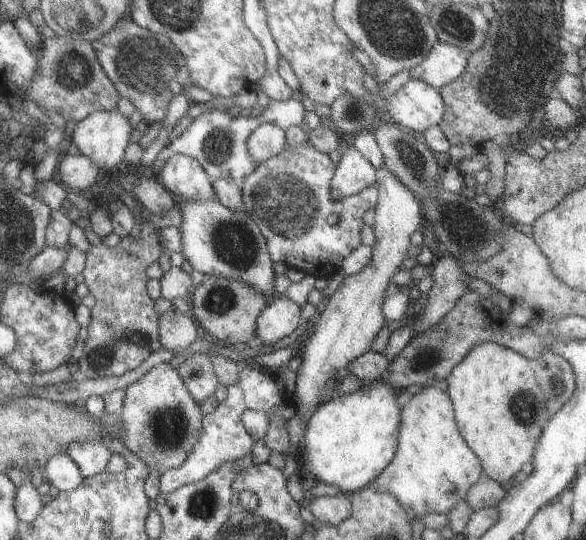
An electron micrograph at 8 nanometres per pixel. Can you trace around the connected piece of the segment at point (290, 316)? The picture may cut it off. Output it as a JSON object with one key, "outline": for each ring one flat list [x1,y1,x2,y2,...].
{"outline":[[276,296,257,318,255,342,273,345,291,334,301,323,301,309,295,302]]}

